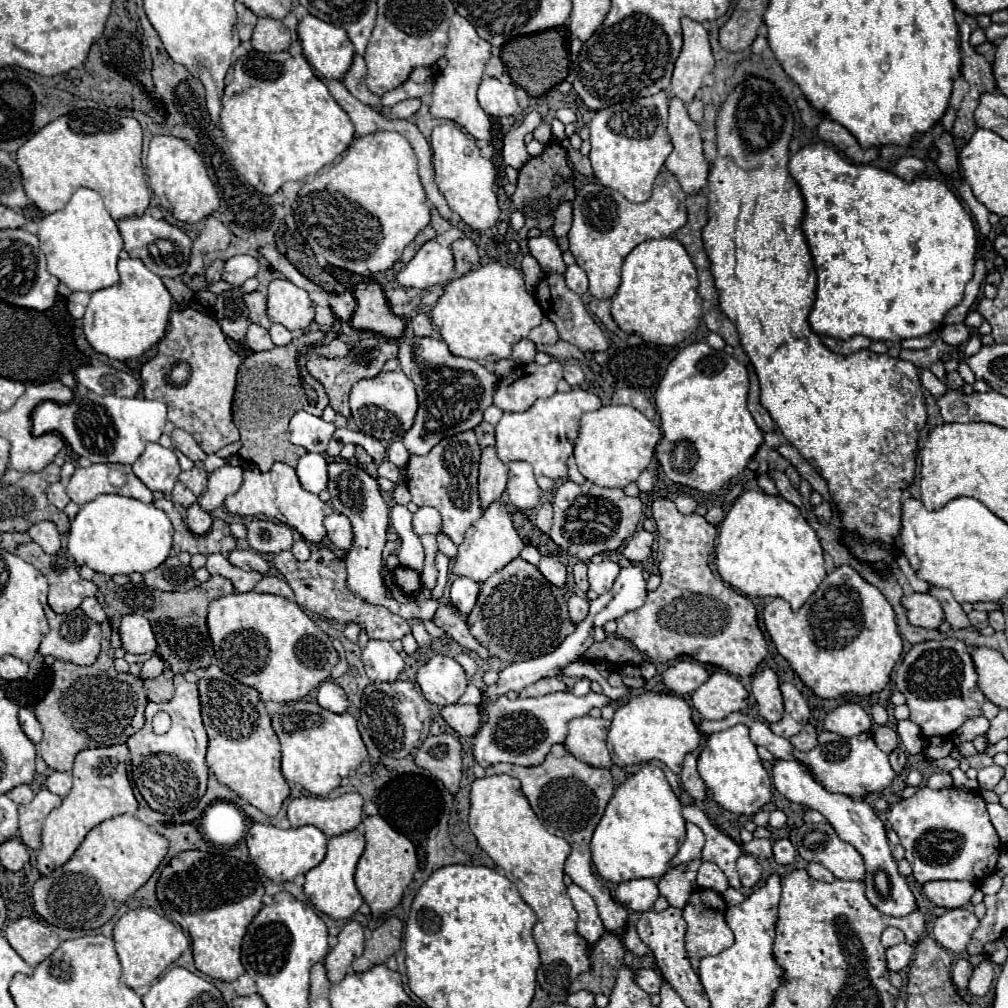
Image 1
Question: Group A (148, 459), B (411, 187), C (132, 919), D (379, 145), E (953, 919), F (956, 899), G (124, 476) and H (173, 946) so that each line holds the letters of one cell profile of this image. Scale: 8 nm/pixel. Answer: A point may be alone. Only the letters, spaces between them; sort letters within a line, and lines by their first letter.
A
B D
C H
E
F
G

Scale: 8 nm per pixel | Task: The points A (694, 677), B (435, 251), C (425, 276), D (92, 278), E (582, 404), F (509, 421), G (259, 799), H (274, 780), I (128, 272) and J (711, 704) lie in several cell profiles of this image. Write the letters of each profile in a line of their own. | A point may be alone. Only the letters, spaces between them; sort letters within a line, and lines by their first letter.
A
B C
D
E F
G H
I
J

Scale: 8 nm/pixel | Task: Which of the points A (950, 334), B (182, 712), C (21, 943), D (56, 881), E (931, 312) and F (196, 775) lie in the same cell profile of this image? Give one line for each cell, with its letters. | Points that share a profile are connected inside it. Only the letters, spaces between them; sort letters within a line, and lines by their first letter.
A
B F
C
D
E

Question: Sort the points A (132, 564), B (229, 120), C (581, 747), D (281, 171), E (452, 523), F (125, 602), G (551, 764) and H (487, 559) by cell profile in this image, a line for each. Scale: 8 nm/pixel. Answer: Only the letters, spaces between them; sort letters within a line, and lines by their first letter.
A
B D
C
E
F
G
H

